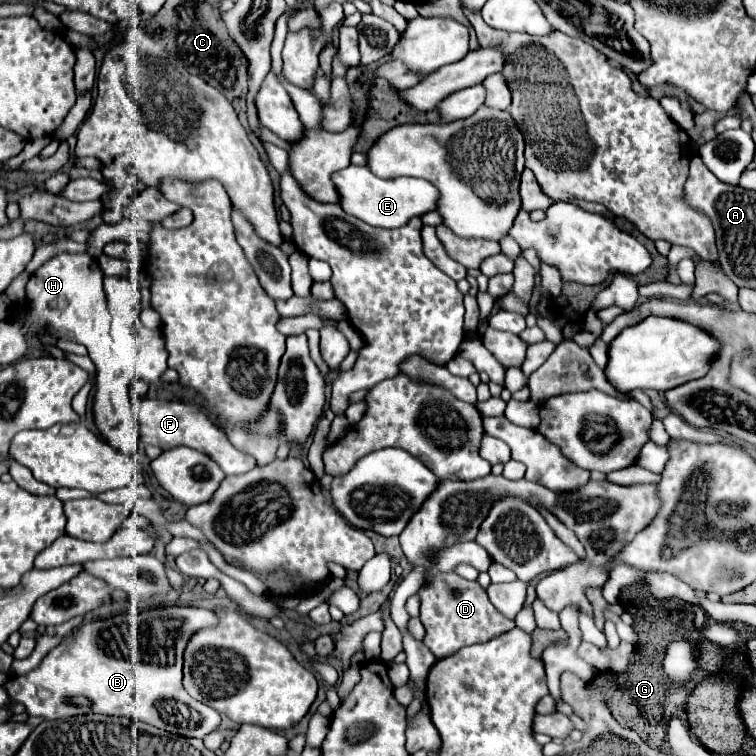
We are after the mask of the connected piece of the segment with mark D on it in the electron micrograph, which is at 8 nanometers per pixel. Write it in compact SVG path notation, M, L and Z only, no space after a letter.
M434 573L428 575L426 583L418 591L420 595L420 621L426 629L424 645L438 657L444 659L454 655L458 649L474 643L486 643L510 629L514 621L504 617L490 601L478 581L468 581L456 573Z

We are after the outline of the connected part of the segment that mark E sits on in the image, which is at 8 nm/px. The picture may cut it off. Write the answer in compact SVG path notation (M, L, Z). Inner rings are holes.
M350 165L342 171L334 173L336 187L340 189L340 205L348 215L354 215L368 225L384 227L384 229L398 229L406 225L412 217L420 217L428 211L438 207L440 191L426 179L414 177L396 177L396 179L382 179L376 177L368 167Z

